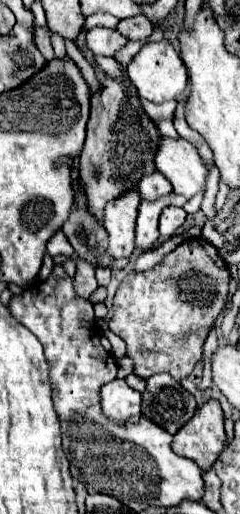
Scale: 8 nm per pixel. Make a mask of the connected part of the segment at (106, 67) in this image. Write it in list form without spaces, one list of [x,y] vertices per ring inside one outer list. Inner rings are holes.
[[[93,56],[95,58],[95,62],[97,62],[97,66],[105,72],[105,74],[109,74],[111,78],[115,78],[115,80],[121,80],[121,68],[119,68],[119,64],[113,60],[113,58],[103,58],[103,56]]]

